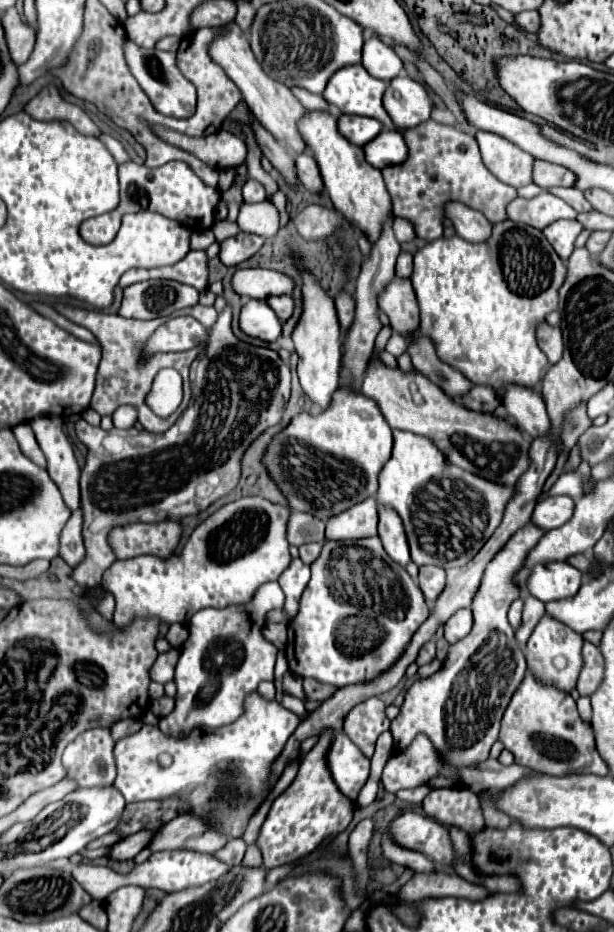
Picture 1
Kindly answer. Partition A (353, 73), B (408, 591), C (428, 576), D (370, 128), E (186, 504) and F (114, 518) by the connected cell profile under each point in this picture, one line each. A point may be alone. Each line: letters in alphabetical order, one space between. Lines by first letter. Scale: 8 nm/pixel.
A
B
C
D
E F

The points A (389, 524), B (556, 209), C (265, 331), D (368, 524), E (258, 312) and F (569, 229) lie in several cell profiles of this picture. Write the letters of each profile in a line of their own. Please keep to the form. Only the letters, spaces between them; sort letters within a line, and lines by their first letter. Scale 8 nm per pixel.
A
B
C E
D
F

